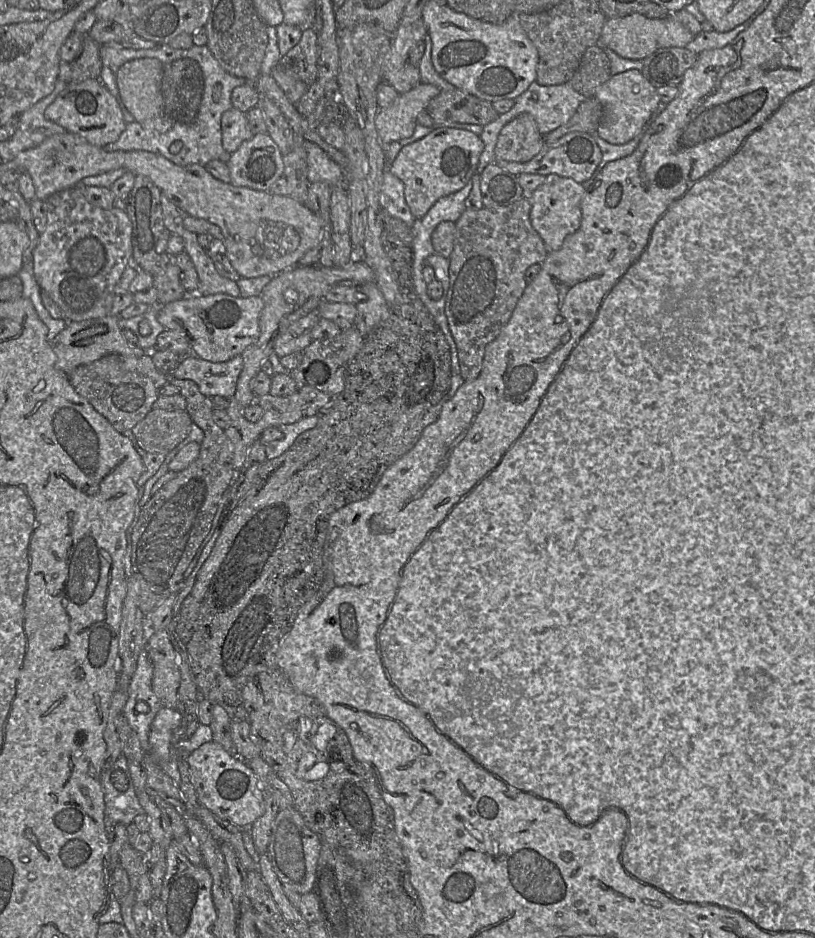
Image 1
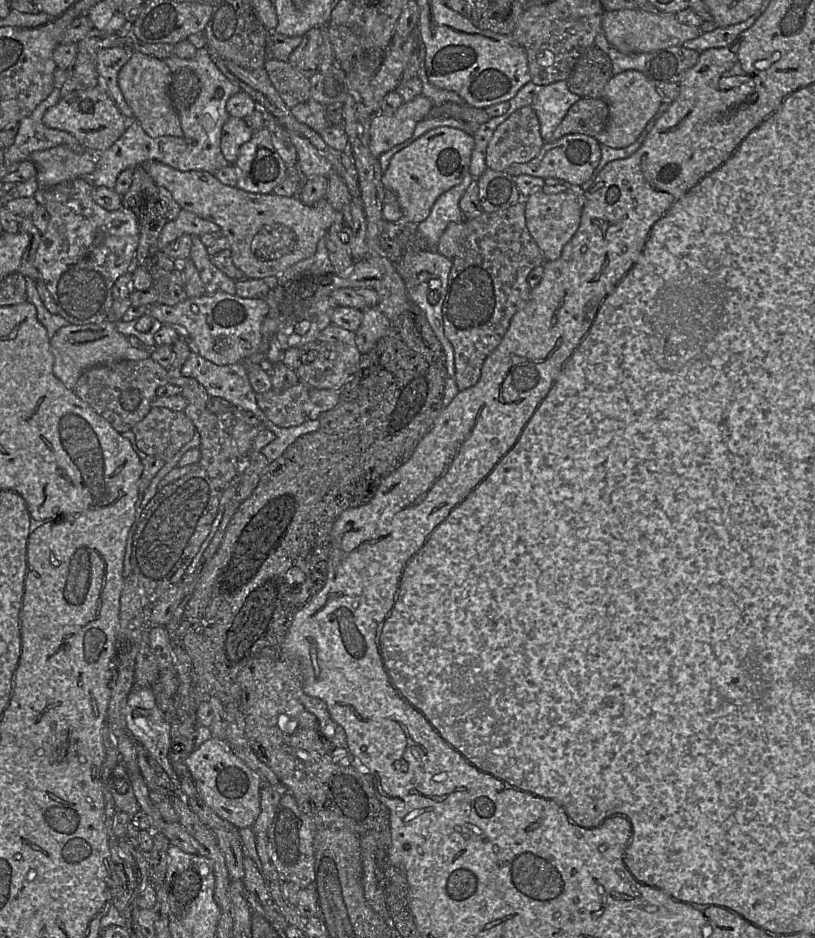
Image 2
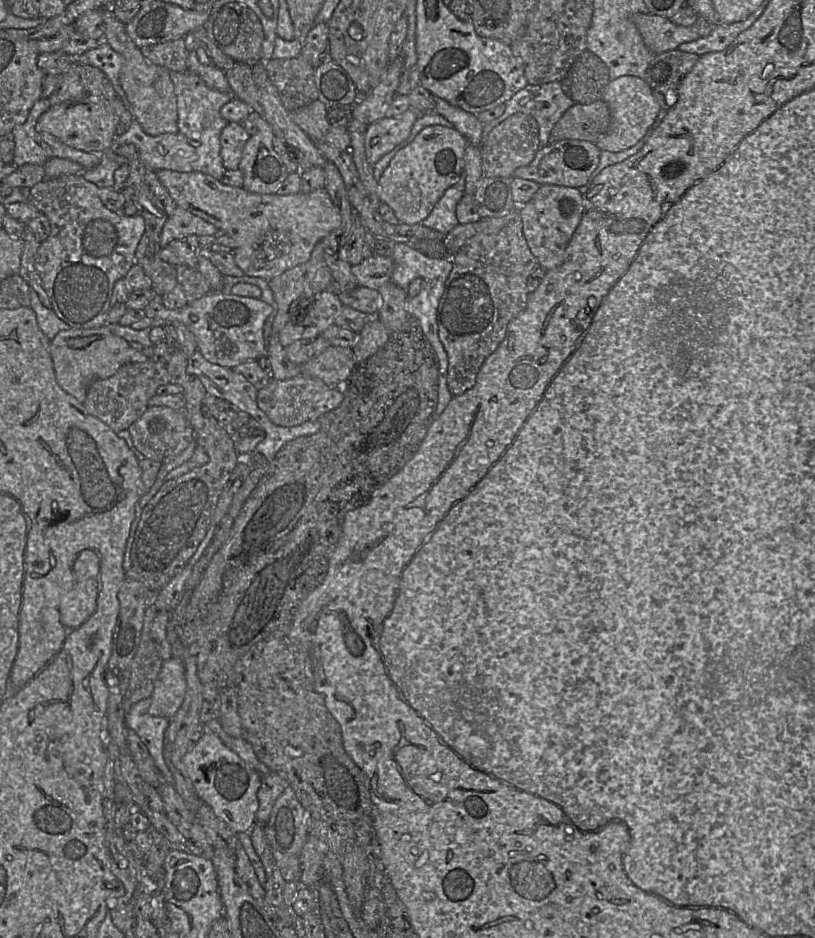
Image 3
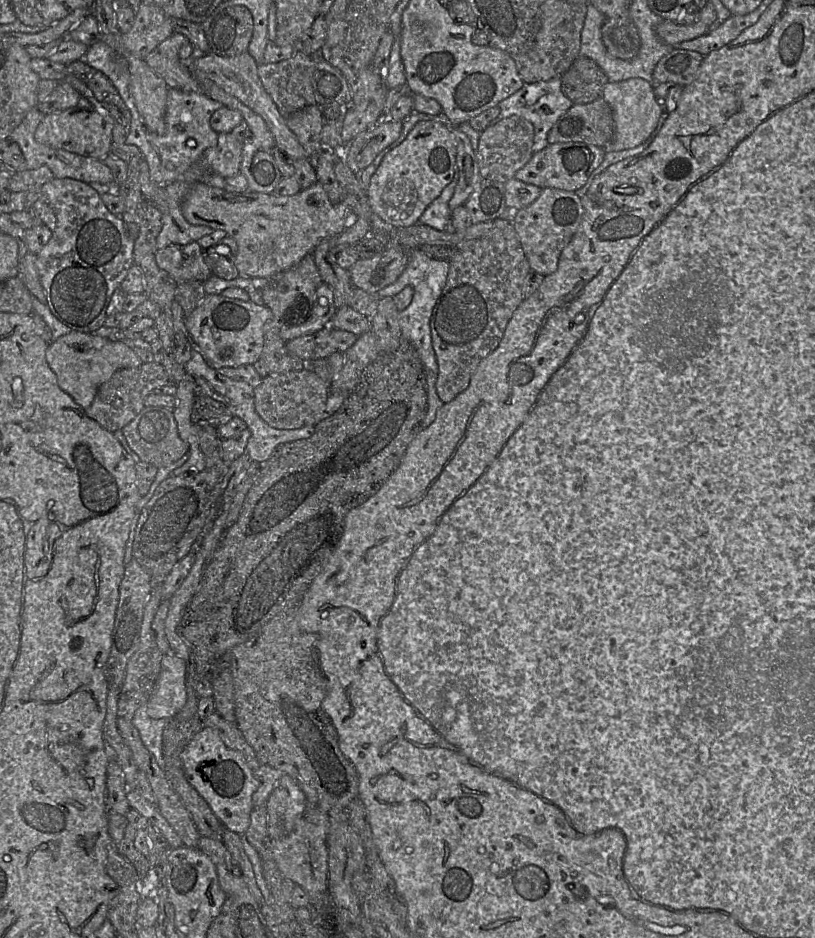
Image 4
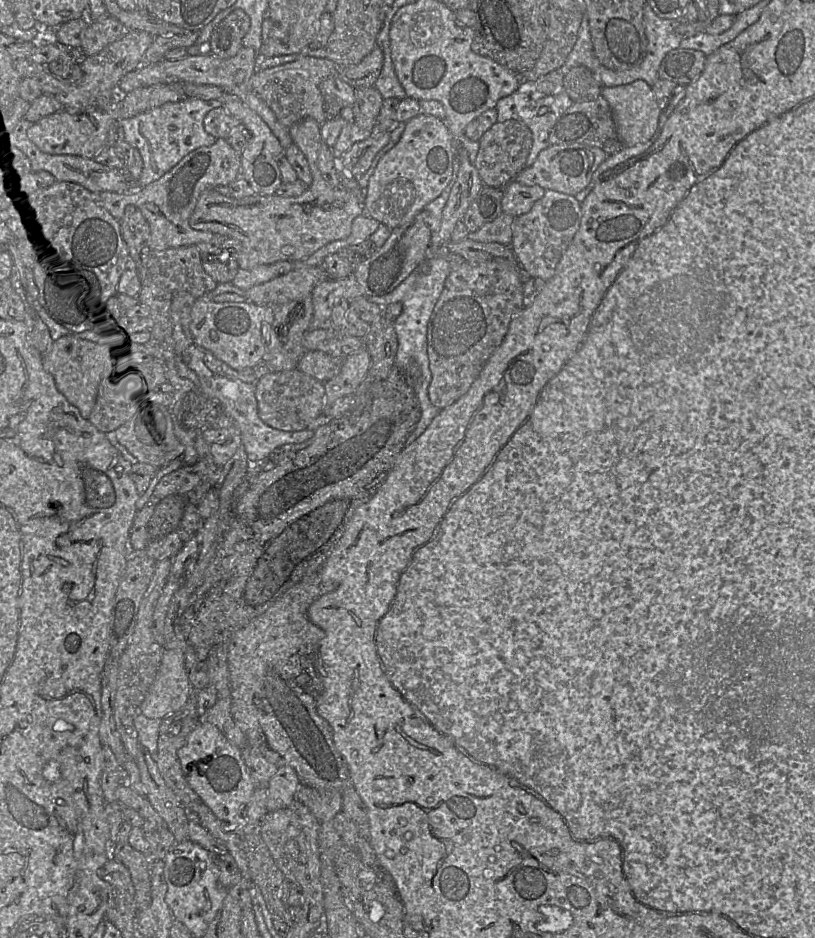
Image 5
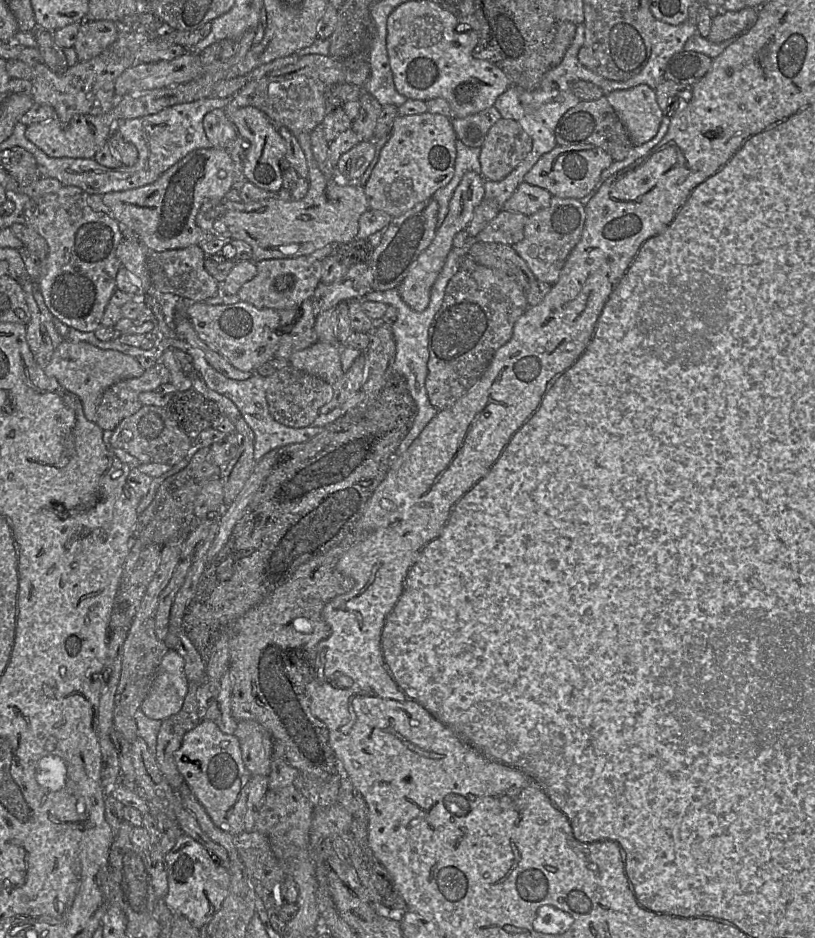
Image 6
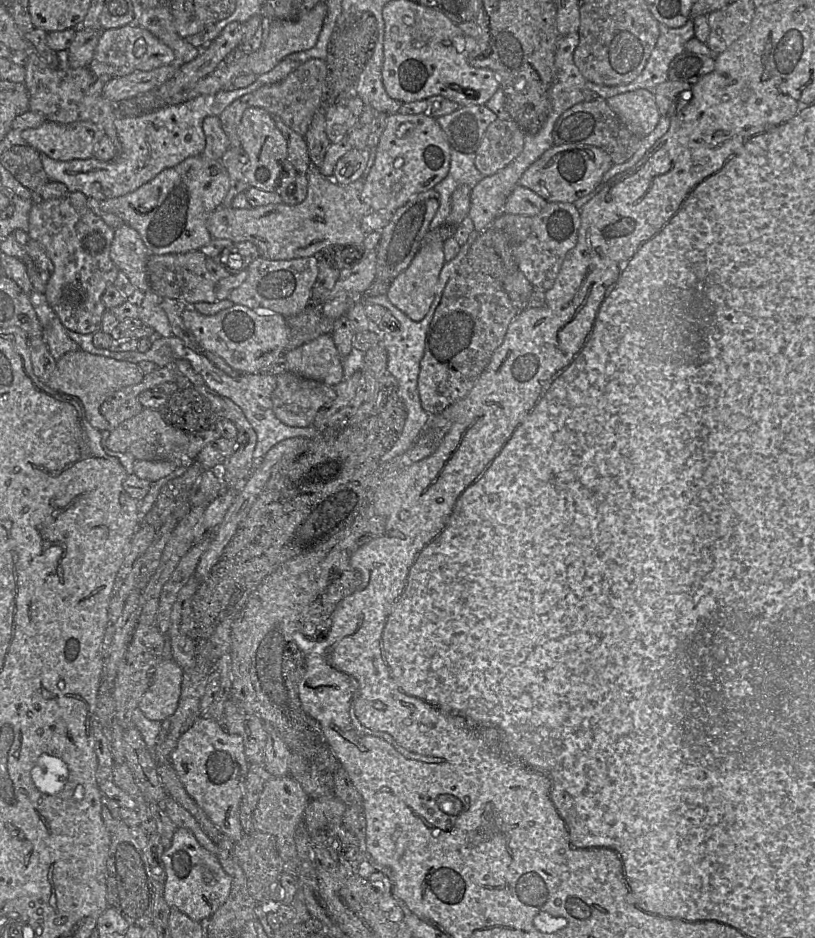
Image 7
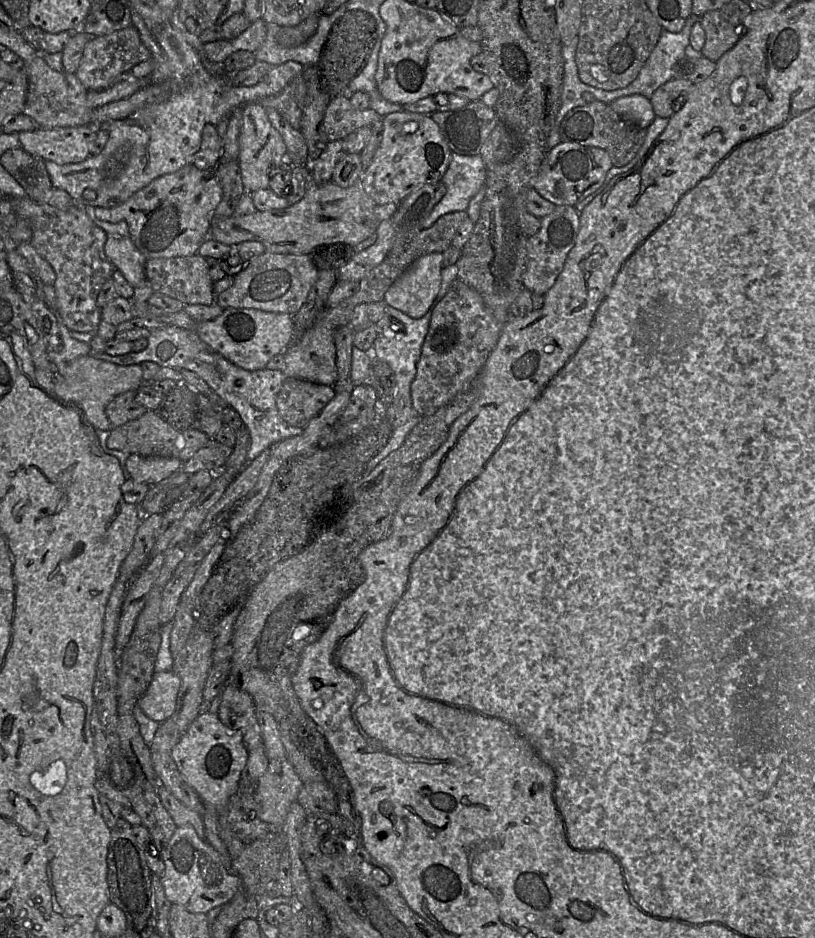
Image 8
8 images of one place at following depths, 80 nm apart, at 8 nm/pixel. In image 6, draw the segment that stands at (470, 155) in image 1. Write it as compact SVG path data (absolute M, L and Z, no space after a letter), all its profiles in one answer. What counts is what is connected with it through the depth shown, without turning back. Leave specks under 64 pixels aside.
M430 112L398 115L364 186L369 209L398 217L446 186L455 171L456 138L451 118L444 115Z

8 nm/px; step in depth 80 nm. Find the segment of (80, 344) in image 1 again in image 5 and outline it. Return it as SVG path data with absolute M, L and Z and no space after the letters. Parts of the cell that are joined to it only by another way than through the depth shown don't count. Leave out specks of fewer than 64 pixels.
M74 335L65 336L54 341L50 353L43 357L43 367L54 378L59 392L78 408L81 416L87 420L94 408L98 388L103 380L109 377L135 374L142 369L134 355Z

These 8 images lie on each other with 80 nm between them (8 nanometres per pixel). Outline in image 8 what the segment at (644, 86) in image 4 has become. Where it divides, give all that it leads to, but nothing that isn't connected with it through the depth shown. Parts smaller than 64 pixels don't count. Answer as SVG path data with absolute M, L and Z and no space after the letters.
M639 94L620 97L609 105L624 120L645 129L656 117L649 99Z

